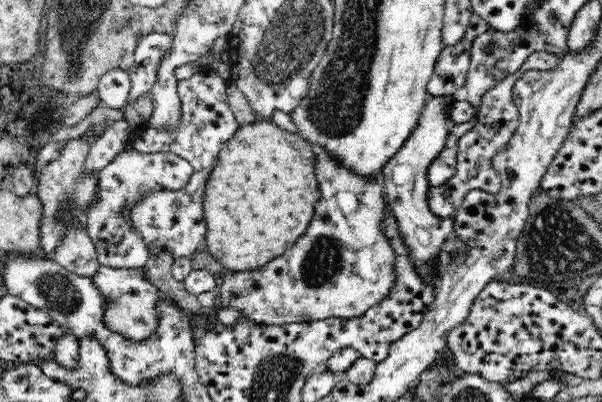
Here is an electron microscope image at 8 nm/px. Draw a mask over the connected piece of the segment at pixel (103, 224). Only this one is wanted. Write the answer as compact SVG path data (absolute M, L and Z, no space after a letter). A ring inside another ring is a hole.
M126 148L120 152L114 160L112 160L100 173L100 189L98 189L98 198L90 205L90 209L85 212L87 215L87 228L90 235L90 240L96 247L98 262L101 266L112 269L138 269L146 267L150 263L149 250L146 243L139 233L128 220L124 219L127 215L127 208L130 205L138 205L138 203L146 198L151 197L155 192L168 190L178 191L182 187L186 187L191 178L193 169L192 166L181 157L173 153L142 153L138 154L132 149Z

